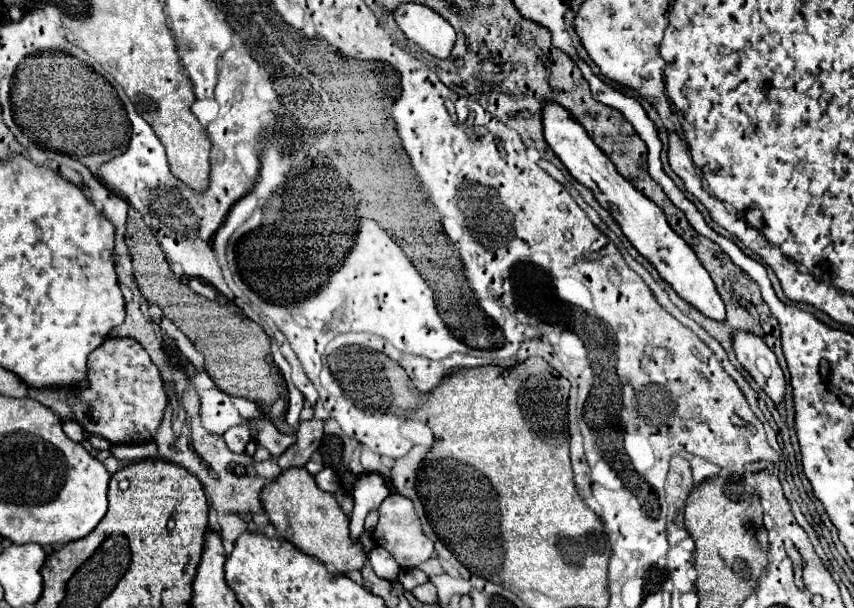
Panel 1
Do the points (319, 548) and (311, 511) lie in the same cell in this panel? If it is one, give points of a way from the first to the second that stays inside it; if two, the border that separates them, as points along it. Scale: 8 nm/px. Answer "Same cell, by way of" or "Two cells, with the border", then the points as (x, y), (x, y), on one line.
Same cell, by way of (318, 530)

